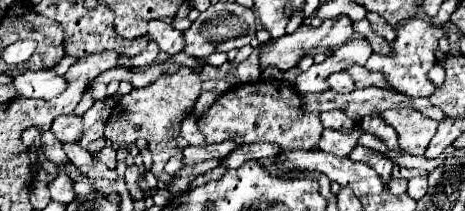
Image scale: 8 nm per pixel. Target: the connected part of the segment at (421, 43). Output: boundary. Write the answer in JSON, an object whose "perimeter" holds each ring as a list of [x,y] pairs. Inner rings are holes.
{"perimeter":[[[412,18],[408,20],[404,26],[398,28],[398,36],[396,40],[390,44],[392,52],[388,56],[384,54],[372,54],[368,58],[368,62],[364,64],[368,70],[376,70],[382,72],[388,80],[388,84],[402,94],[408,96],[432,96],[434,86],[428,80],[428,70],[434,66],[436,58],[434,52],[438,48],[438,40],[446,34],[444,28],[436,28],[430,20],[422,20],[422,18]]]}

